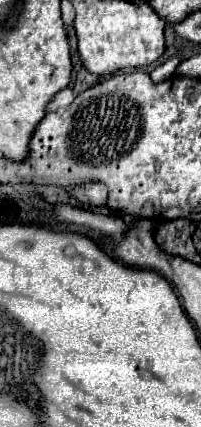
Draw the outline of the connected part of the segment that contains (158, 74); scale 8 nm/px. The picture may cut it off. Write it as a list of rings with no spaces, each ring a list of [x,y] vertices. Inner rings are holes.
[[[173,55],[171,59],[167,59],[165,63],[157,65],[157,67],[151,71],[151,79],[153,79],[155,83],[169,79],[169,77],[175,73],[175,69],[179,67],[179,63],[181,63],[181,57],[179,57],[179,55]]]

